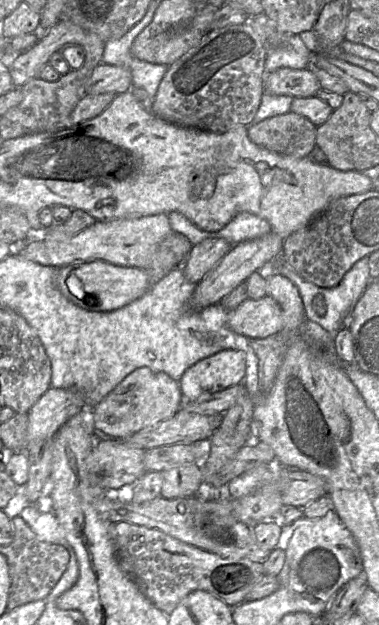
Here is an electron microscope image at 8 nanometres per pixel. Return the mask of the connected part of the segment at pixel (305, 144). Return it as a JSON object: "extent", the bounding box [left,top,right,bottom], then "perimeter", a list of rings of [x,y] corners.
{"extent":[248,112,317,158],"perimeter":[[[288,112],[248,126],[248,136],[256,145],[294,158],[310,157],[316,147],[317,127],[306,117]]]}

